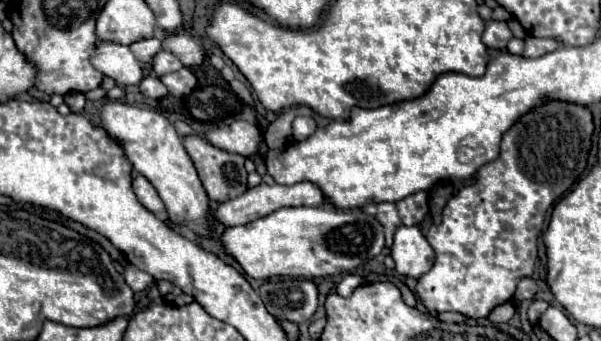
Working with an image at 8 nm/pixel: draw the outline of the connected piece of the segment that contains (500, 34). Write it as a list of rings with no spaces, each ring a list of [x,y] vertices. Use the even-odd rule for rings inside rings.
[[[492,20],[486,24],[486,30],[482,34],[482,42],[488,46],[488,48],[496,48],[496,50],[504,50],[506,44],[510,42],[512,38],[512,32],[508,28],[506,22],[498,22],[498,20]]]

